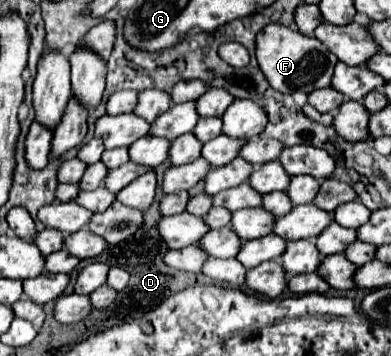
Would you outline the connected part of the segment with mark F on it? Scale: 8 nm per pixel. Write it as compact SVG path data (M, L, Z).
M276 23L266 25L266 29L256 35L256 59L270 87L280 93L310 93L312 89L328 87L334 65L338 63L338 57L334 57L316 37L302 35Z

